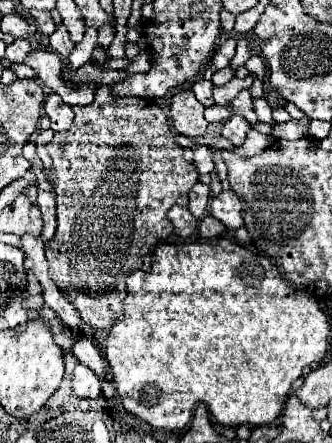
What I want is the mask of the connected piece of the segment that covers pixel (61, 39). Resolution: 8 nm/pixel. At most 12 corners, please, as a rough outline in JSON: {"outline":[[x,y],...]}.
{"outline":[[57,26],[51,34],[51,48],[69,64],[69,54],[75,42],[69,38],[69,32]]}

